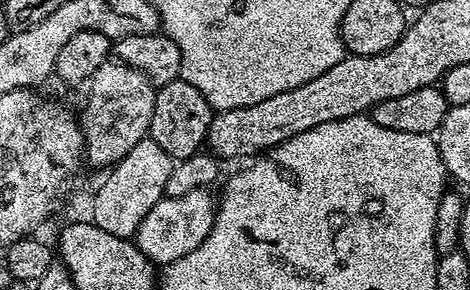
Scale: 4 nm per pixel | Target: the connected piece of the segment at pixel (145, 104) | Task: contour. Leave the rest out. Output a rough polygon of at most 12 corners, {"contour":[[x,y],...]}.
{"contour":[[103,63],[78,116],[83,159],[107,170],[148,136],[156,88]]}

